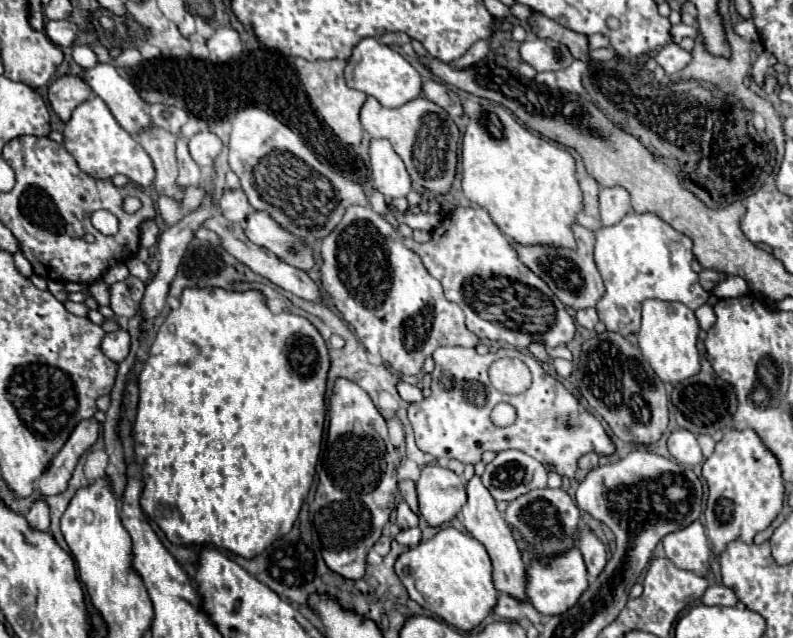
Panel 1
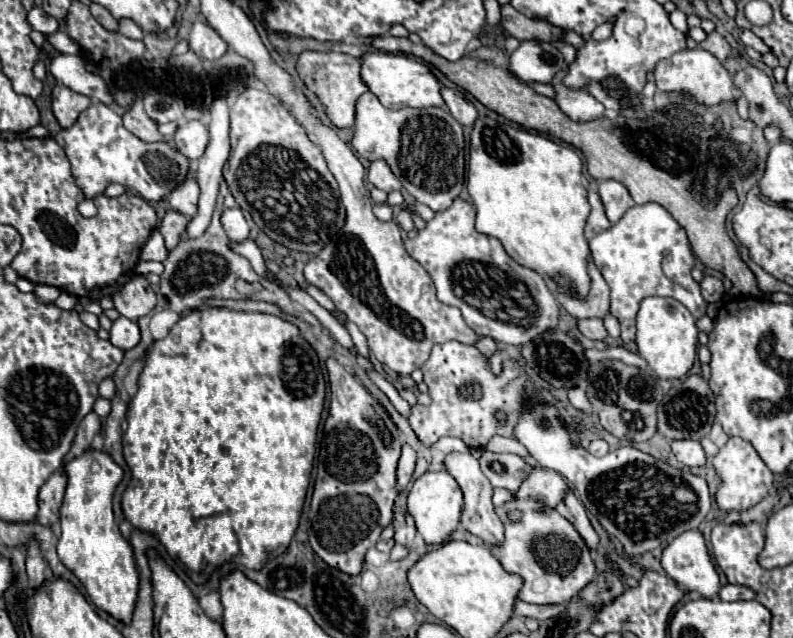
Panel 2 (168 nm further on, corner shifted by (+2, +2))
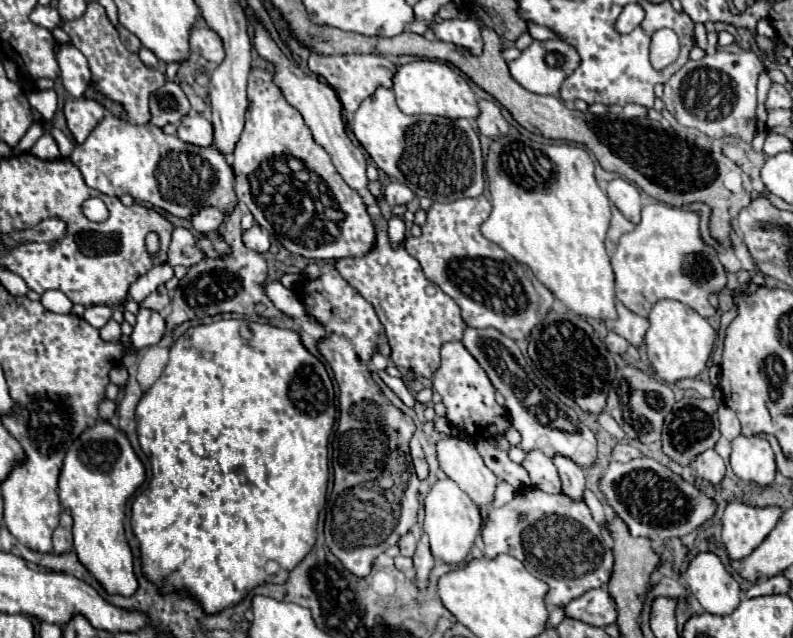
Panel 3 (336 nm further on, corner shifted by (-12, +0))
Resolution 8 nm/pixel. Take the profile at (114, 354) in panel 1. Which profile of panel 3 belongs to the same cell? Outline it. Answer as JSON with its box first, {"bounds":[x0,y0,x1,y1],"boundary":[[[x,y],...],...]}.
{"bounds":[130,309,164,349],"boundary":[[[140,309],[136,315],[136,325],[130,335],[132,345],[136,349],[144,349],[156,345],[164,335],[164,319],[150,309]]]}

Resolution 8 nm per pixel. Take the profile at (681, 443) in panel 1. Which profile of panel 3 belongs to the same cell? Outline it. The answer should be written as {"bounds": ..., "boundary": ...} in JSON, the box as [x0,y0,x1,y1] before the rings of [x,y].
{"bounds":[694,449,724,483],"boundary":[[[708,449],[708,451],[700,453],[694,459],[694,467],[696,467],[698,475],[708,479],[710,483],[718,483],[724,477],[724,461],[714,449]]]}

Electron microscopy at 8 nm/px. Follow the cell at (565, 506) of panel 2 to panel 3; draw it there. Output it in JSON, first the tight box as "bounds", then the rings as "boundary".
{"bounds":[554,455,586,501],"boundary":[[[562,455],[554,457],[554,465],[558,467],[564,495],[568,495],[572,501],[584,501],[584,489],[586,489],[584,471],[574,461]]]}

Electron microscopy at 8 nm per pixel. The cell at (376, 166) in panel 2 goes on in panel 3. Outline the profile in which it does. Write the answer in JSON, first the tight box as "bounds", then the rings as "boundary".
{"bounds":[384,181,414,207],"boundary":[[[392,181],[392,183],[384,189],[384,197],[386,197],[388,205],[394,207],[394,205],[408,205],[410,199],[414,197],[414,193],[412,193],[406,185],[402,185],[402,183],[398,183],[398,181]]]}

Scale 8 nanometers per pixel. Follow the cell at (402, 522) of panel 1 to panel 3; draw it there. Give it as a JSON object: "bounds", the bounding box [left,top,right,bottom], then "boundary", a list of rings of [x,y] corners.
{"bounds":[414,534,434,587],"boundary":[[[426,534],[420,537],[416,553],[414,553],[414,569],[416,569],[416,585],[418,587],[426,587],[428,581],[428,573],[434,567],[434,559],[430,553],[429,540]]]}

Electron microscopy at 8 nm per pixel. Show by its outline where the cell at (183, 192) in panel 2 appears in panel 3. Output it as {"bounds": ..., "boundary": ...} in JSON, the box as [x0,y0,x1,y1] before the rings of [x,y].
{"bounds":[190,207,224,235],"boundary":[[[204,207],[204,209],[200,209],[196,215],[192,215],[190,221],[192,221],[192,227],[194,227],[198,233],[208,235],[208,233],[216,231],[216,229],[222,225],[224,215],[222,215],[220,209],[216,209],[216,207]]]}

